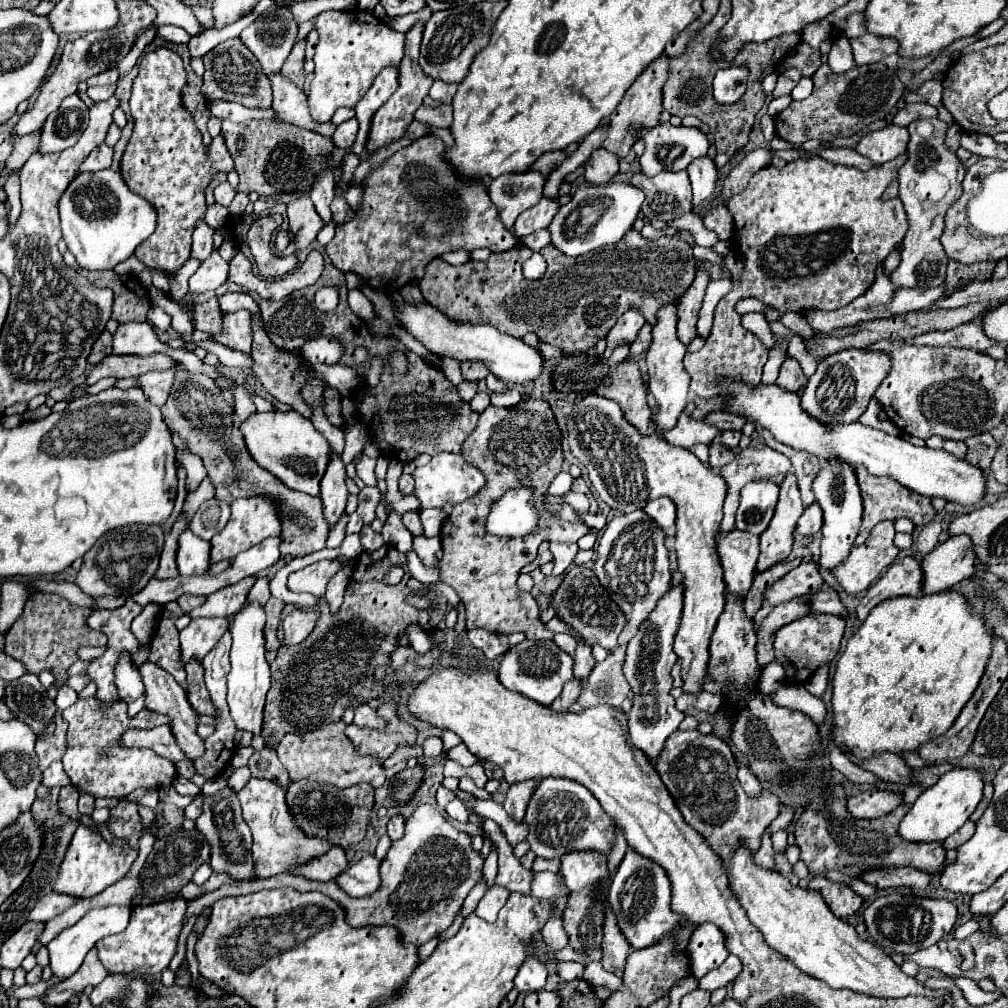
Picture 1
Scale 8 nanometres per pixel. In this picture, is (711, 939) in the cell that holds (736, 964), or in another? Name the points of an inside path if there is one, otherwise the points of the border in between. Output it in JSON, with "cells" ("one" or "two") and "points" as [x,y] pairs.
{"cells":"two","points":[[699,980],[706,973],[712,971],[712,969],[720,967],[729,954]]}

